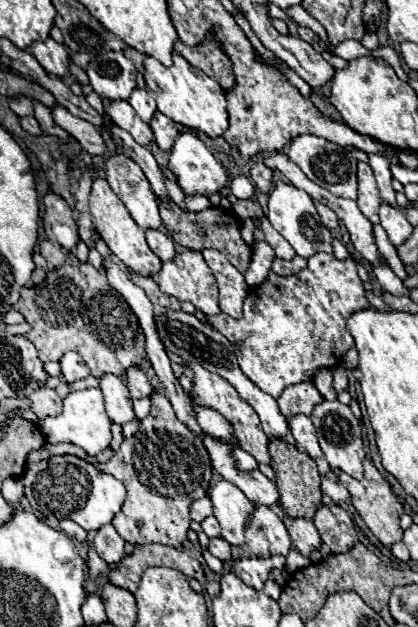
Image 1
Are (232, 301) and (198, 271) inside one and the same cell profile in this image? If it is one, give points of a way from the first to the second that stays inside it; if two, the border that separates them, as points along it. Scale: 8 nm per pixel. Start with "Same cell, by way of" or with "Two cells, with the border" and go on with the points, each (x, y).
Two cells, with the border (201, 251), (206, 264), (214, 273), (219, 290), (218, 306), (221, 311)

